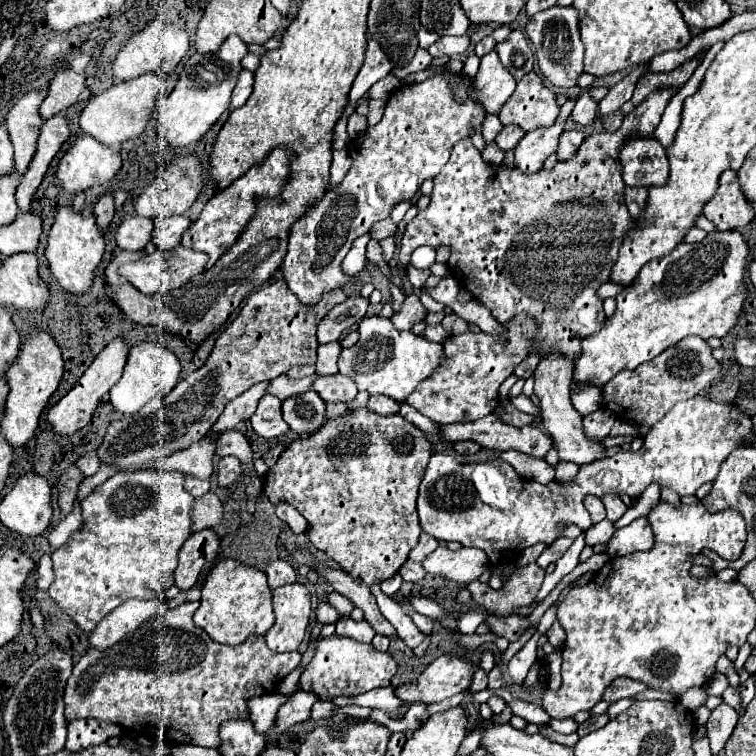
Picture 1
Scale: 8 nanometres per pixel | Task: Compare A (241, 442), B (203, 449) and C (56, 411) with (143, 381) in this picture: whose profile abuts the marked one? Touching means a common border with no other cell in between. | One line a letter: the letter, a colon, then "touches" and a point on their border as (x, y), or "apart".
A: apart
B: apart
C: touches (121, 373)

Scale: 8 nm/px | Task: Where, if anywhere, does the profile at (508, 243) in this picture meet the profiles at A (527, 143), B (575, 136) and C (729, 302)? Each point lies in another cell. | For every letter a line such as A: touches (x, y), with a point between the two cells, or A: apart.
A: touches (527, 172)
B: touches (576, 150)
C: touches (587, 336)

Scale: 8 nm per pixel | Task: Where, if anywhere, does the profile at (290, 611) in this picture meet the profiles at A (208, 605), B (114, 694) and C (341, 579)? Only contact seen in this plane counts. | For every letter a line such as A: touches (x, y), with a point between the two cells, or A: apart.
A: touches (273, 612)
B: touches (274, 650)
C: apart

